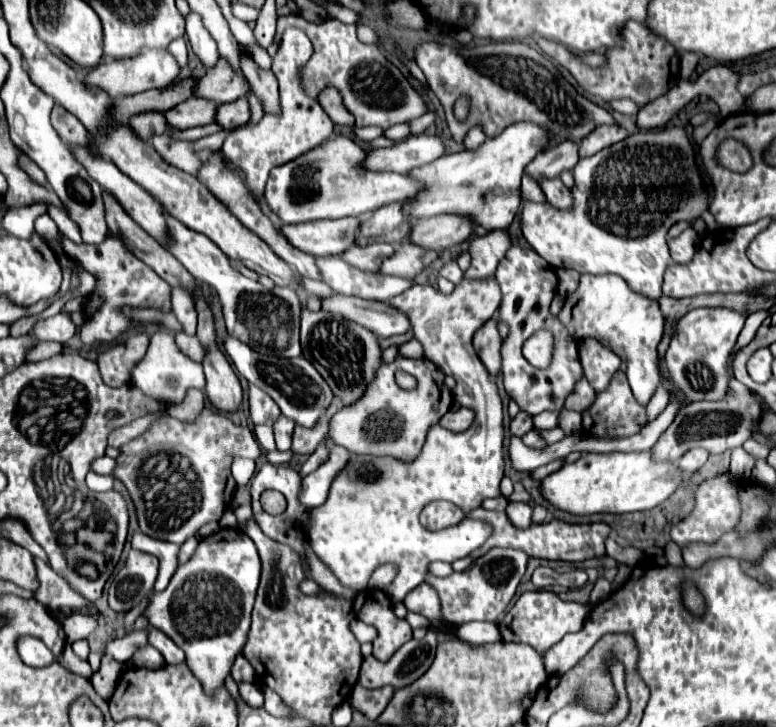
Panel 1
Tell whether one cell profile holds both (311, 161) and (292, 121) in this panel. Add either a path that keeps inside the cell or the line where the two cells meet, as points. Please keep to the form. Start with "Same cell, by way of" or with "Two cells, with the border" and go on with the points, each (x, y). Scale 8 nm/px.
Two cells, with the border (262, 196), (270, 172), (274, 168), (283, 166), (299, 158), (302, 154), (306, 154), (307, 151), (313, 150), (337, 131)

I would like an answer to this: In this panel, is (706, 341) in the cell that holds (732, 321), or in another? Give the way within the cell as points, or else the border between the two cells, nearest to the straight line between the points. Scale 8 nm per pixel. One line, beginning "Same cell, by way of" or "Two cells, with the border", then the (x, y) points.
Same cell, by way of (719, 333)

